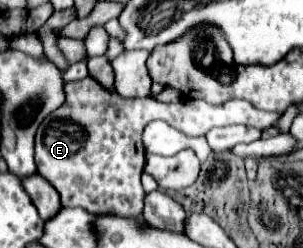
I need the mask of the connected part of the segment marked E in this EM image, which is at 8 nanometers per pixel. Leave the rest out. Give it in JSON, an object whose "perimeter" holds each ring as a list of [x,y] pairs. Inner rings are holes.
{"perimeter":[[[84,77],[80,81],[64,83],[66,101],[54,109],[38,127],[36,131],[36,167],[38,175],[42,175],[62,197],[64,207],[82,207],[90,213],[114,213],[122,217],[138,217],[144,207],[144,191],[140,185],[140,175],[146,165],[144,157],[144,145],[142,145],[142,131],[144,127],[154,121],[162,119],[170,127],[178,129],[180,133],[188,137],[200,137],[206,135],[212,127],[224,127],[224,125],[250,125],[256,129],[270,129],[280,115],[258,111],[246,101],[234,99],[230,103],[224,103],[222,107],[210,107],[202,101],[190,101],[190,103],[162,103],[154,99],[152,95],[146,99],[122,99],[116,95],[116,91],[106,89],[104,85],[96,83],[92,77]]]}

